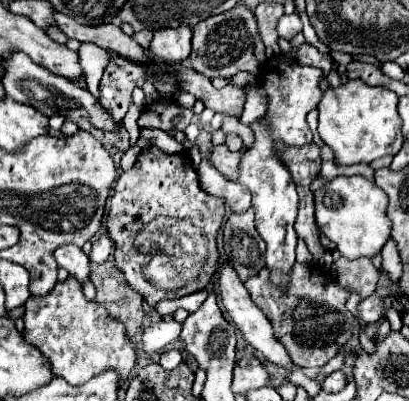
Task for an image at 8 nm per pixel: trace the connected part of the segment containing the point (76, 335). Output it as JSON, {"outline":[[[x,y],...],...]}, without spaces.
{"outline":[[[74,277],[58,283],[46,297],[30,297],[24,307],[24,337],[50,359],[56,377],[66,379],[70,385],[82,385],[112,367],[120,373],[122,385],[128,381],[130,369],[136,365],[136,353],[124,325],[110,319],[108,311],[96,301],[88,303],[82,285]]]}

